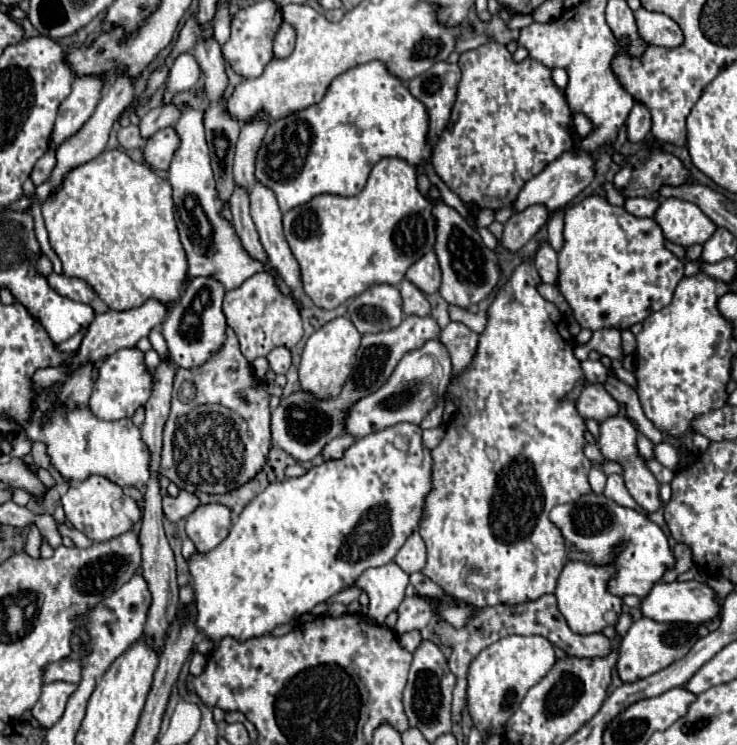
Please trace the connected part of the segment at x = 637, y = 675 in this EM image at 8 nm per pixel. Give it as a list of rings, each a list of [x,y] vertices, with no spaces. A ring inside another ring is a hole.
[[[641,617],[639,621],[635,621],[631,625],[629,633],[621,639],[619,659],[617,659],[619,677],[625,683],[633,683],[637,679],[649,677],[649,675],[669,667],[677,659],[683,659],[697,639],[699,639],[697,625],[691,625],[691,623],[655,623],[647,617]]]

